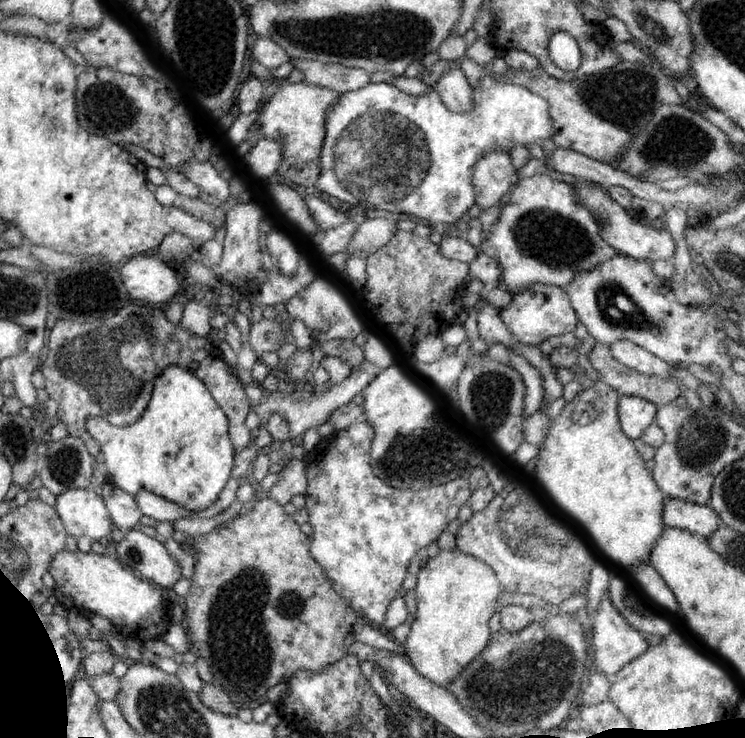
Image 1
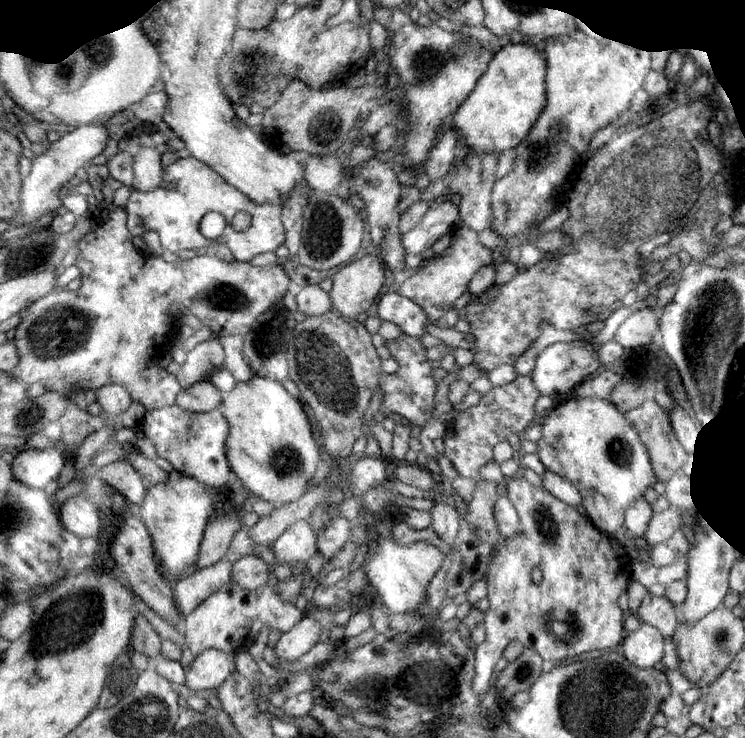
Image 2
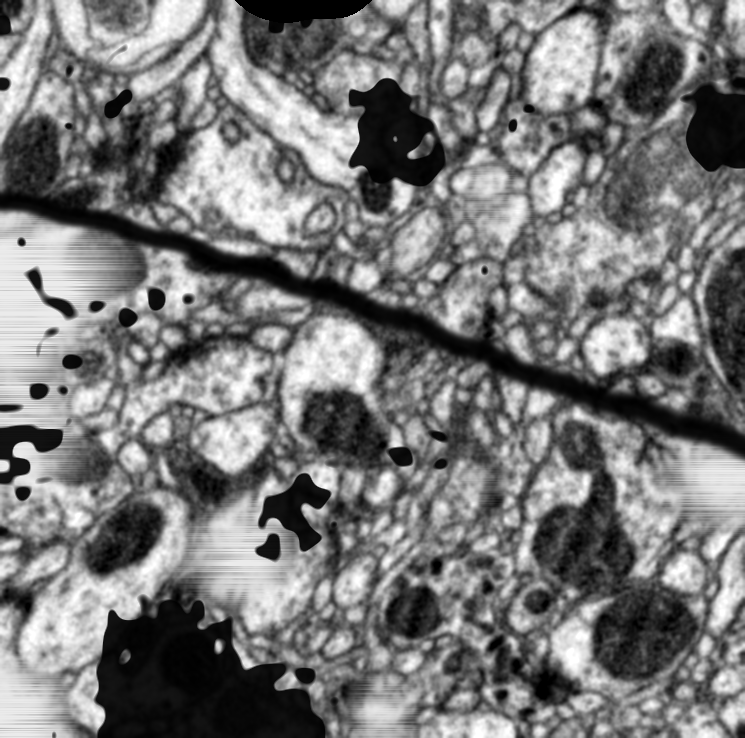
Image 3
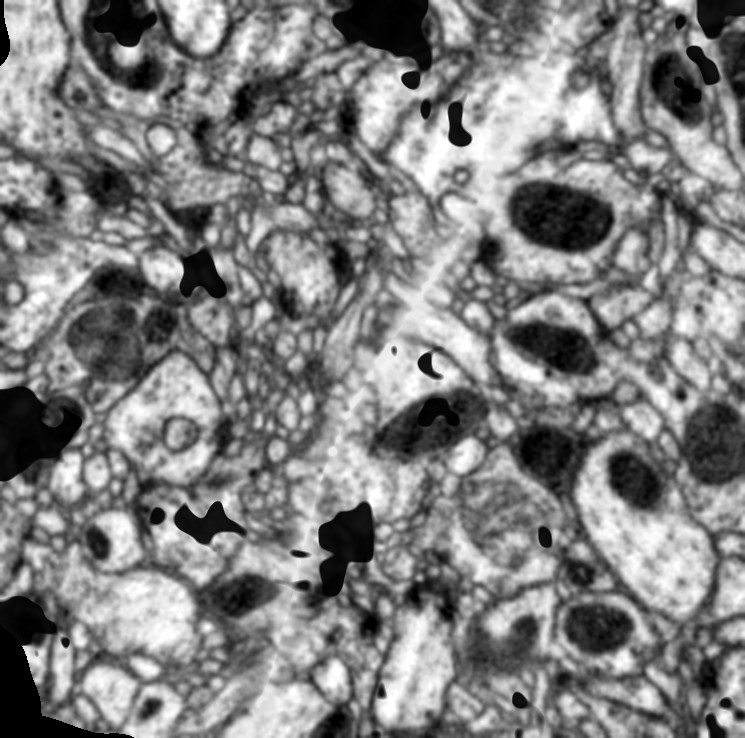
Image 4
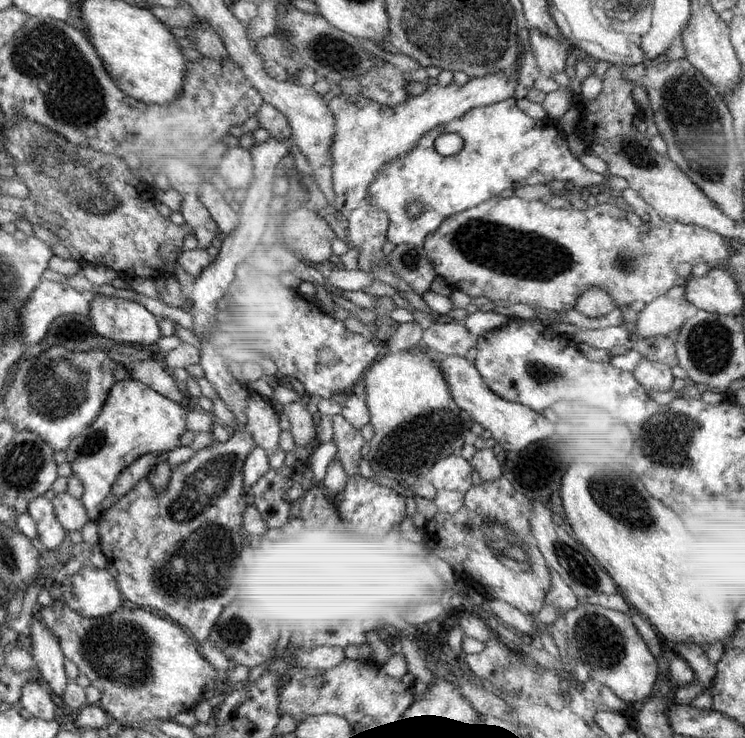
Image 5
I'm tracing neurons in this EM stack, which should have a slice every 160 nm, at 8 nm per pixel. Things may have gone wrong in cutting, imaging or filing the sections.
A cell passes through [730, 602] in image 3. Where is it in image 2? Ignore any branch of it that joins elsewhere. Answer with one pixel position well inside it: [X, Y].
[707, 566]

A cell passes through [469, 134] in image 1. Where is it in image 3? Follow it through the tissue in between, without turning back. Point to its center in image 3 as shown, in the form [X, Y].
[201, 171]

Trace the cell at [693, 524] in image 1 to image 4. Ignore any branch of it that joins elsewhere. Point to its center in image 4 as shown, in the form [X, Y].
[729, 544]

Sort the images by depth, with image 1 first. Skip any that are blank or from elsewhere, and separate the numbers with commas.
1, 4, 5, 3, 2

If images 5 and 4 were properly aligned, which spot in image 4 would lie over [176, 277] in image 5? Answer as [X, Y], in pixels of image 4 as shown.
[230, 233]

